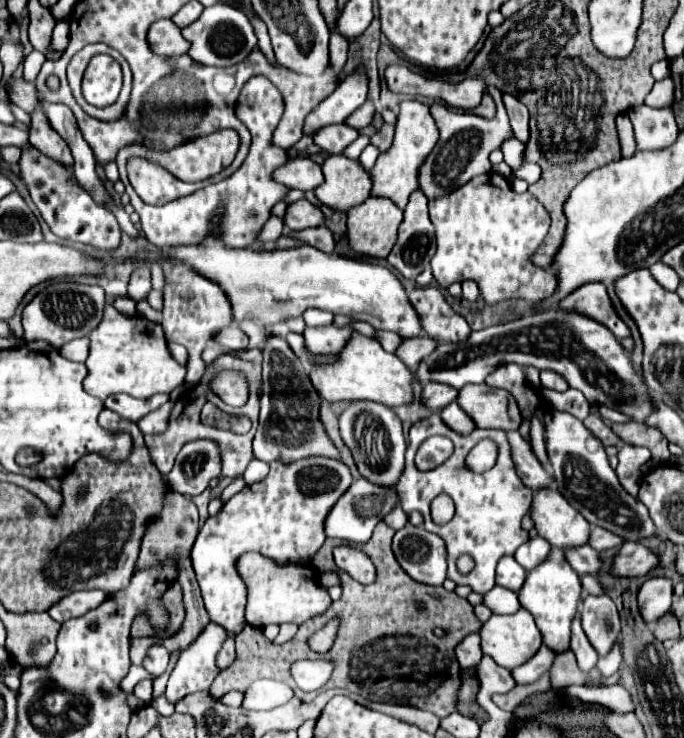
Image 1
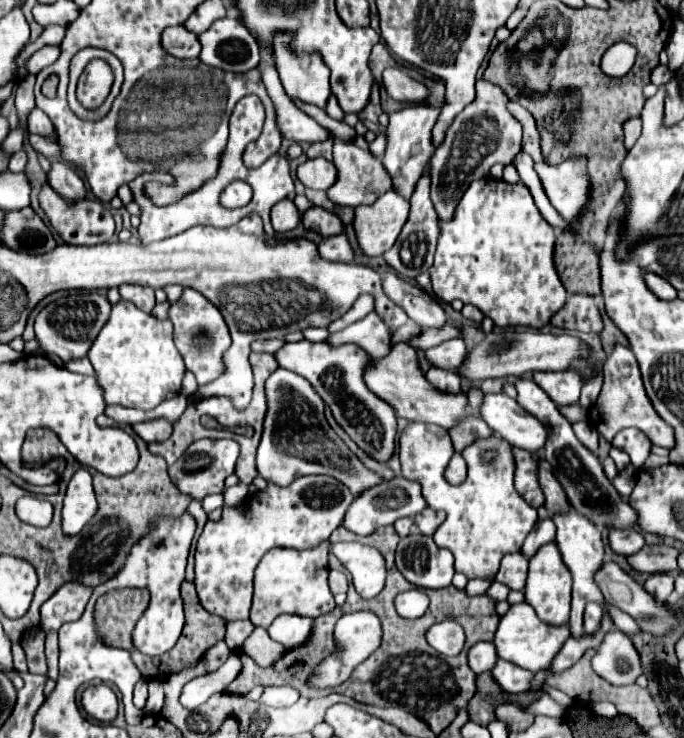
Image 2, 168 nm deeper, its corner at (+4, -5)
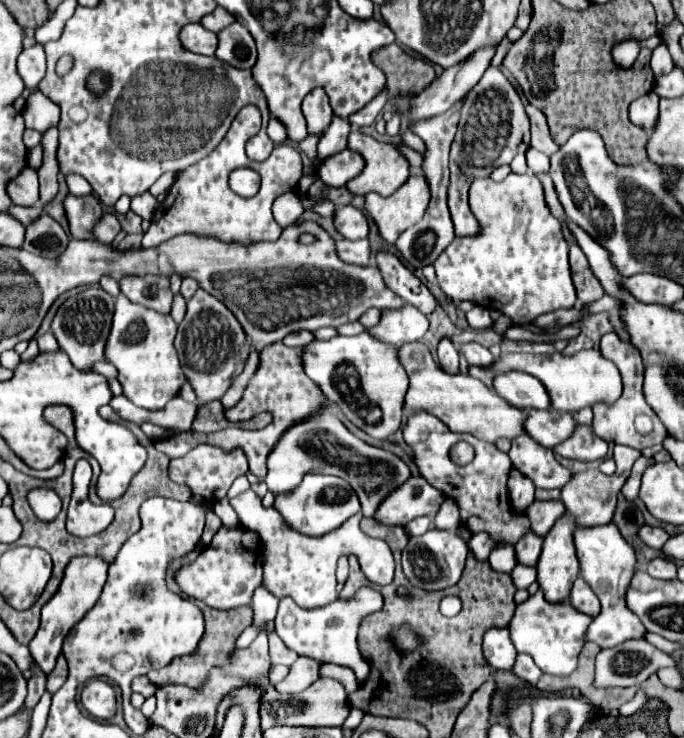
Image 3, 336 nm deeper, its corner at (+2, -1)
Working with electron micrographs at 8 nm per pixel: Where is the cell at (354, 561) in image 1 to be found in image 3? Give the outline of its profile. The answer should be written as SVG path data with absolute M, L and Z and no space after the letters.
M247 490L231 498L231 506L237 512L239 522L245 528L251 528L261 536L263 540L263 586L279 600L291 596L301 608L319 608L319 606L327 606L335 602L337 600L335 568L337 568L339 556L343 554L357 556L359 566L371 584L387 586L393 580L393 554L383 540L371 538L361 532L359 528L361 514L351 516L335 532L329 532L319 538L307 538L299 532L291 532L291 528L283 524L283 518L279 516L279 512L275 512L275 508L263 508L261 498L253 490Z

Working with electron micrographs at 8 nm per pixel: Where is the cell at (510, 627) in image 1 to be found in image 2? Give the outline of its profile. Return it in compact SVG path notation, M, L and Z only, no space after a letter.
M523 602L523 604L513 604L509 608L509 612L501 618L499 628L495 632L493 644L497 648L497 654L503 660L509 660L509 662L513 662L513 664L517 664L517 666L521 666L525 670L539 672L539 670L549 670L551 668L553 658L557 656L557 652L561 650L561 646L565 644L565 640L569 636L571 636L569 624L563 624L563 626L545 624L543 620L537 618L531 604Z

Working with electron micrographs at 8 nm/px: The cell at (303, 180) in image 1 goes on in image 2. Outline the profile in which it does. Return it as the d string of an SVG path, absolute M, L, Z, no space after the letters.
M313 158L297 168L297 178L313 190L329 190L337 180L337 168L331 160Z

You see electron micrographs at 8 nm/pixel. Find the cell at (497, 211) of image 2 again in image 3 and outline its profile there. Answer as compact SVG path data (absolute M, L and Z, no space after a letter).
M509 174L503 182L473 180L469 206L479 222L479 234L453 238L433 264L445 296L499 310L517 326L529 326L541 314L575 304L567 240L561 222L545 204L543 186L535 174Z

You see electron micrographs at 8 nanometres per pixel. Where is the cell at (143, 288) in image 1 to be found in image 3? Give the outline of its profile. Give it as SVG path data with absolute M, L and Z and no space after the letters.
M125 276L119 280L119 286L121 286L121 292L129 300L143 304L147 308L153 308L157 312L169 314L171 300L173 300L173 294L169 290L169 278L165 276L143 276L143 278Z

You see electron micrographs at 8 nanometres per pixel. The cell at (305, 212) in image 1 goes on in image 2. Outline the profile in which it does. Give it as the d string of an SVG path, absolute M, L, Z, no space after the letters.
M313 206L311 210L303 214L303 224L307 230L319 232L323 236L335 236L335 234L345 232L343 220L337 214L327 212L325 208L319 208L319 206Z

